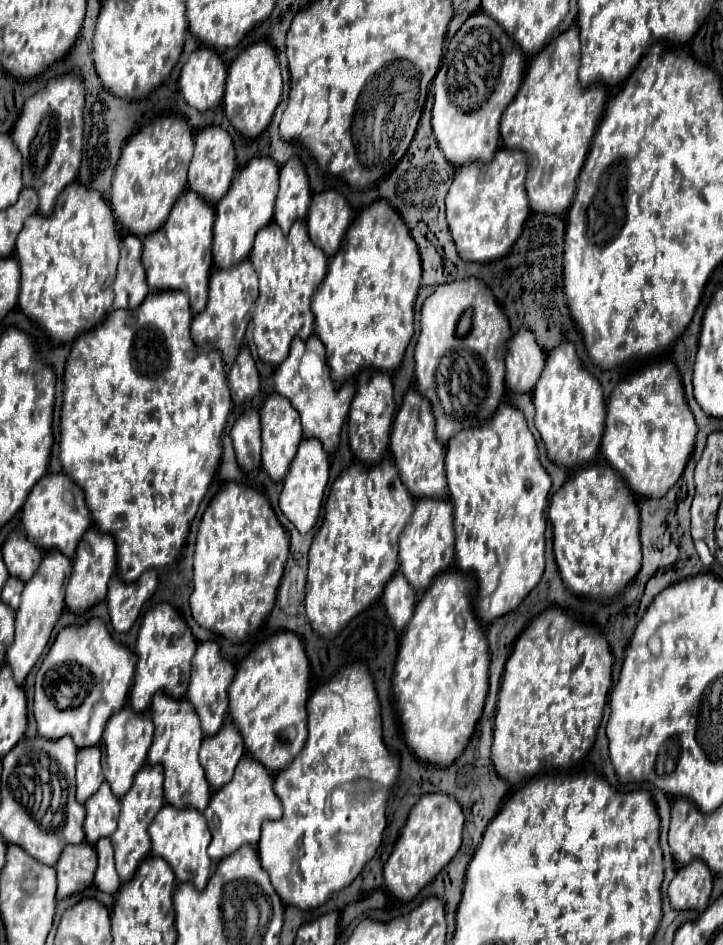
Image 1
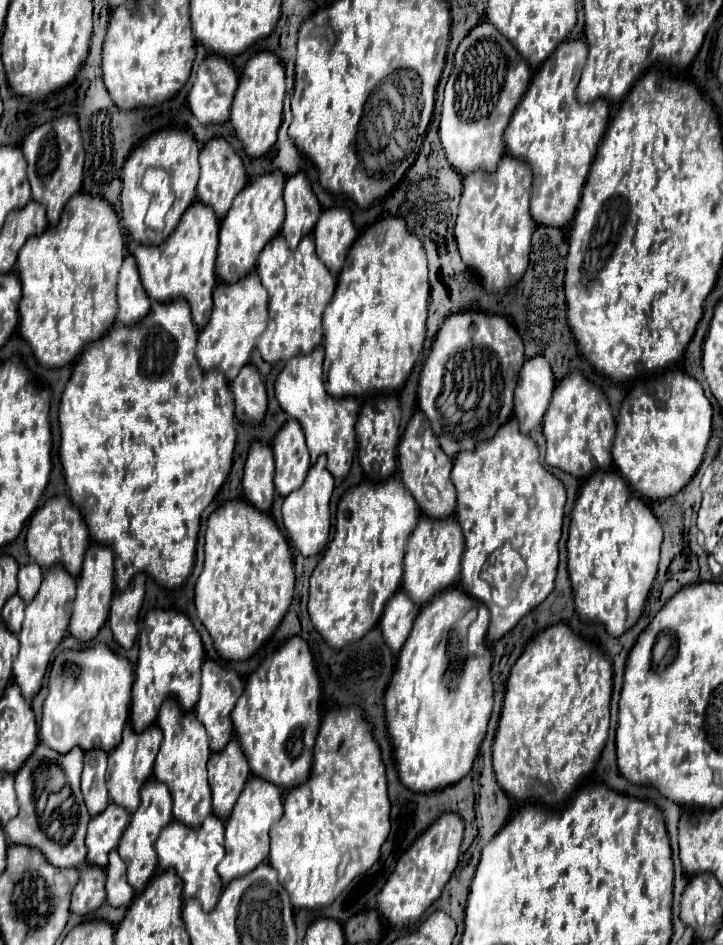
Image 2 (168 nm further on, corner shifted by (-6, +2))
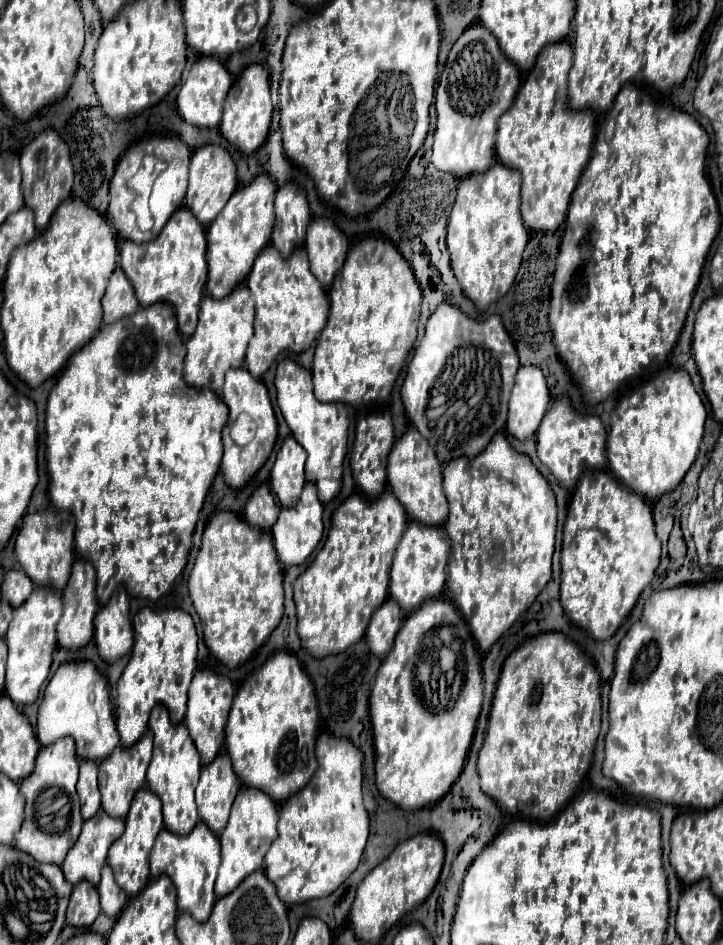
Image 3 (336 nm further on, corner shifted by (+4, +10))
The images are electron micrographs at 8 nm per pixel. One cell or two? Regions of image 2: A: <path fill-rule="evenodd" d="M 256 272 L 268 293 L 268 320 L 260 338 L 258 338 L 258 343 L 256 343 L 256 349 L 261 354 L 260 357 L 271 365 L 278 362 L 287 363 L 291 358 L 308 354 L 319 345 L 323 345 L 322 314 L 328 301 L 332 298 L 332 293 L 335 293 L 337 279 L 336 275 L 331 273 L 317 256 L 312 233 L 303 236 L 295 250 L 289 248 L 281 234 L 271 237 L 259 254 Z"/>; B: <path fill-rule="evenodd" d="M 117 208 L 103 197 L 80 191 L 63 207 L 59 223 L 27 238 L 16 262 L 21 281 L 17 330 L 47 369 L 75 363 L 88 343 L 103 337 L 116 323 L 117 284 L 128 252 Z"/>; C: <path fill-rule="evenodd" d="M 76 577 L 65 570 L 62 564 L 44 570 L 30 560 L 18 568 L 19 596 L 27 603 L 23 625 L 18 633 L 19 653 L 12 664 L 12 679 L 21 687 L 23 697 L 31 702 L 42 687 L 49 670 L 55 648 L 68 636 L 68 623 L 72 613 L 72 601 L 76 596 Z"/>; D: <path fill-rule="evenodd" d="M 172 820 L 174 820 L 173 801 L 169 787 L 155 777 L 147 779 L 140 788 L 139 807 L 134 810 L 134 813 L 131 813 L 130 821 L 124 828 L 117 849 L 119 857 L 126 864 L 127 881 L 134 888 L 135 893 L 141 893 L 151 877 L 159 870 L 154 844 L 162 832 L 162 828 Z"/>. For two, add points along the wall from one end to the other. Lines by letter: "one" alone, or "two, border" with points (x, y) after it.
A: one
B: one
C: two, border (45, 570), (38, 589), (28, 603)
D: one

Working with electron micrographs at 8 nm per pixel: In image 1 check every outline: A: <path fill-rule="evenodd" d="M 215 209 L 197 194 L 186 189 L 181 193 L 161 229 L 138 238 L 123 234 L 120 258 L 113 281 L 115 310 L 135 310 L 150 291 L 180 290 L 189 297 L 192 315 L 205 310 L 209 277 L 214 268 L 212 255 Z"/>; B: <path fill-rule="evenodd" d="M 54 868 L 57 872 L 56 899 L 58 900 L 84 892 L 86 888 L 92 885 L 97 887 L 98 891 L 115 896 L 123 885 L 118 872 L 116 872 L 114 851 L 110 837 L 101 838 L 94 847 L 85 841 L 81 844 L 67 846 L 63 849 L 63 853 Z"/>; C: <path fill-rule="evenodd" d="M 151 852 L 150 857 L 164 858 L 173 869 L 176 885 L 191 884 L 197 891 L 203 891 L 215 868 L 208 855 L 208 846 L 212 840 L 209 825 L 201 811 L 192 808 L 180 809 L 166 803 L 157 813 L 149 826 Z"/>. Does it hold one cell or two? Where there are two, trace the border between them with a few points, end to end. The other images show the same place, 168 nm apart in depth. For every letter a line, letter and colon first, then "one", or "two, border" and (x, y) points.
A: two, border (142, 238), (140, 261), (150, 290)
B: two, border (94, 846), (97, 856), (96, 869), (93, 872), (94, 884)
C: one

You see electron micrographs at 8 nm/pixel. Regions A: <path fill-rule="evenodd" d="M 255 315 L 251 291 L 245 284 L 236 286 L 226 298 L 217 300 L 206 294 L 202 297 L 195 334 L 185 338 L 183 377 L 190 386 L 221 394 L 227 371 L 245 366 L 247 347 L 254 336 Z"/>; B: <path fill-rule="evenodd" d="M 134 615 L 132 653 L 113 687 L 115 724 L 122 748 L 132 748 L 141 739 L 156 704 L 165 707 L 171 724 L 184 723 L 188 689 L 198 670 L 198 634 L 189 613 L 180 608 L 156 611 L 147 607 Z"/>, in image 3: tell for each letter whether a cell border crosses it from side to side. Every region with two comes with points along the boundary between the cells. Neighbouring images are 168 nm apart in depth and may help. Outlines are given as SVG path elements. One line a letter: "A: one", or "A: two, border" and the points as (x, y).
A: one
B: one

